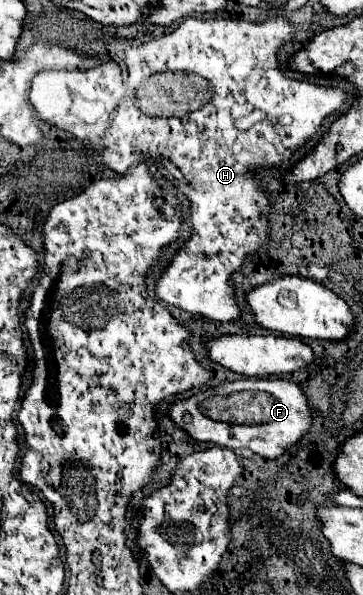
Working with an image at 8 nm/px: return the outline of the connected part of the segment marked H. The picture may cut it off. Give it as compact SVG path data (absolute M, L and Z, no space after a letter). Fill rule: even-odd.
M184 19L172 33L132 47L116 59L88 71L42 71L32 79L30 103L42 121L64 129L78 141L90 145L102 155L108 169L116 173L136 167L138 159L150 159L158 173L190 199L192 235L154 283L156 299L166 305L214 321L234 321L238 317L230 275L242 267L248 255L260 251L268 237L266 213L270 209L270 199L260 191L252 171L288 159L292 151L302 145L302 137L312 137L322 121L344 103L344 91L340 89L292 81L282 75L276 51L286 41L292 41L292 37L294 27L286 19L270 19L260 25L242 19ZM158 71L194 71L194 75L202 75L202 79L208 79L208 99L192 115L178 115L178 119L154 119L154 115L146 115L146 111L138 107L138 87L142 87L150 75L158 75ZM254 109L260 109L266 115L290 115L292 123L288 127L258 123L246 131L232 129L236 119L250 115Z

